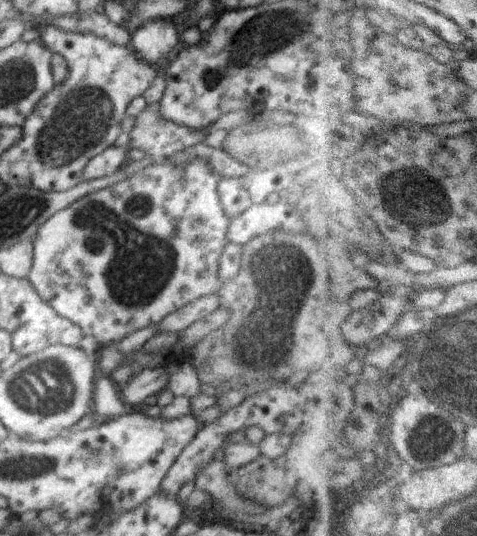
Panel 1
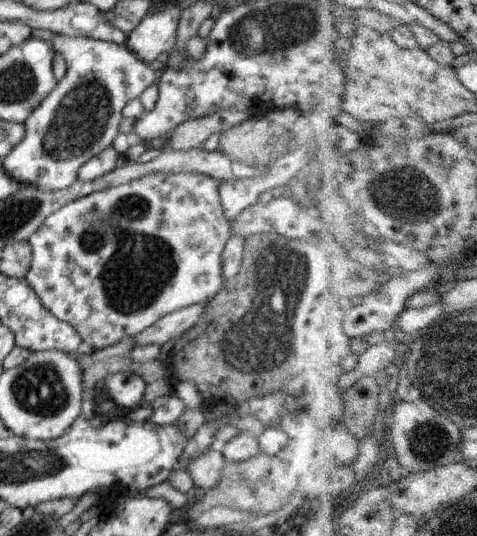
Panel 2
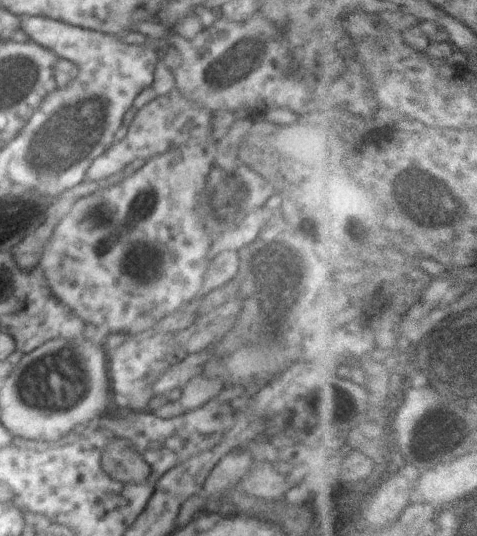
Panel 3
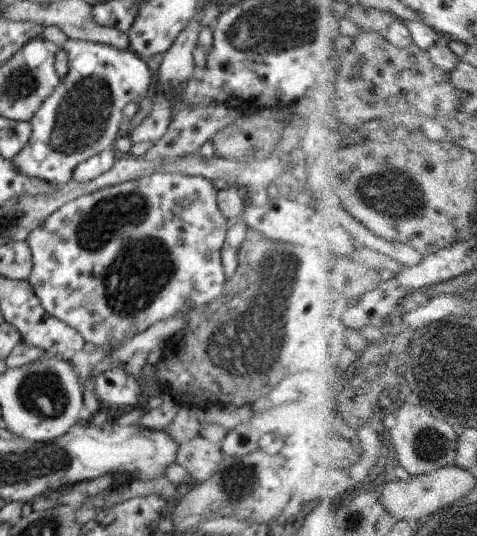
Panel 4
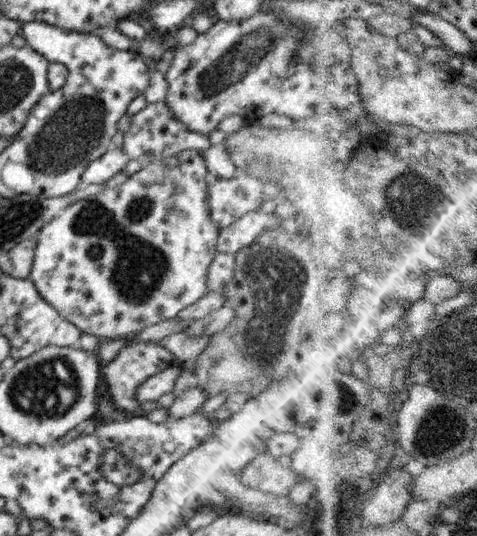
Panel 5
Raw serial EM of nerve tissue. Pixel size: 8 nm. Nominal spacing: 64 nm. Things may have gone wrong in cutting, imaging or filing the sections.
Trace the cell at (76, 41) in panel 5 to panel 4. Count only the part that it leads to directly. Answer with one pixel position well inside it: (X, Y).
(83, 116)

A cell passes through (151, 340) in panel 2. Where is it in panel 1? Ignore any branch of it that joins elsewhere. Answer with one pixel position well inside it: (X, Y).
(177, 322)

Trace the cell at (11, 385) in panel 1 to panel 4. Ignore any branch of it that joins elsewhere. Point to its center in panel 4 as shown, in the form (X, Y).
(42, 401)

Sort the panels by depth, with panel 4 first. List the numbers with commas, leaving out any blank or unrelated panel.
4, 2, 1, 5, 3

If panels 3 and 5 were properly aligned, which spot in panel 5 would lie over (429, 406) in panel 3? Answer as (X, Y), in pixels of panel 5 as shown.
(433, 401)

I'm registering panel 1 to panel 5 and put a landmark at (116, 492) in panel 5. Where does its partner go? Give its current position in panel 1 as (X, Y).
(120, 487)

